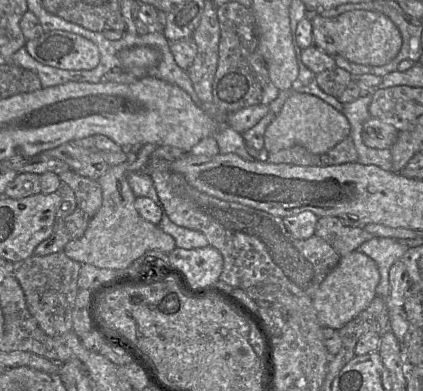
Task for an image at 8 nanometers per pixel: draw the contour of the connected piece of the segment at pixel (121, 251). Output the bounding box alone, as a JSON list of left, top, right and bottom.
[64,143,177,269]

